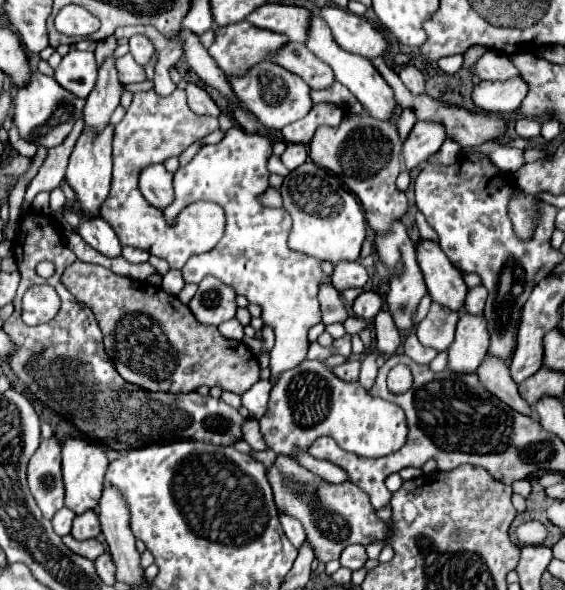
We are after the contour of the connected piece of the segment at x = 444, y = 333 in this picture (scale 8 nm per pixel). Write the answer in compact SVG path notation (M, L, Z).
M433 302L429 314L417 324L415 334L423 346L445 352L453 342L457 320L457 312Z

